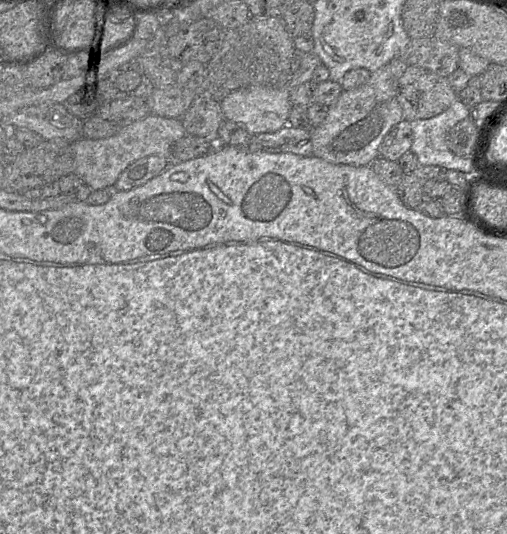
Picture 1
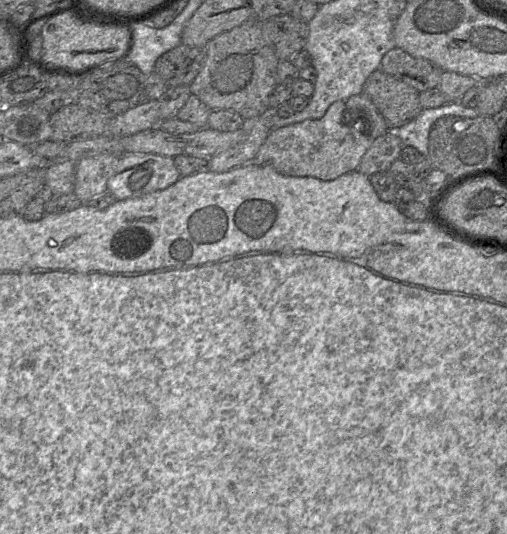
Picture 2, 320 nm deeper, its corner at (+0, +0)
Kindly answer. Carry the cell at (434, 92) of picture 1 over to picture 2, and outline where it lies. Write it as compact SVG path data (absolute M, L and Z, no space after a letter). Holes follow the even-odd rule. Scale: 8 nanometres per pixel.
M380 69L374 71L368 77L364 84L362 93L366 94L371 99L384 117L388 124L388 130L398 129L399 127L409 123L423 110L419 100L420 93L417 90L402 80L384 73Z

